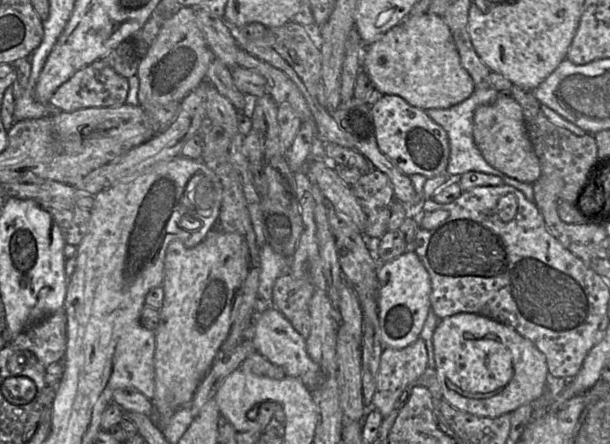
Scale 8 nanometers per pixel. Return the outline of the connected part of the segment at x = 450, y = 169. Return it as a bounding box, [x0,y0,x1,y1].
[425,87,534,202]

